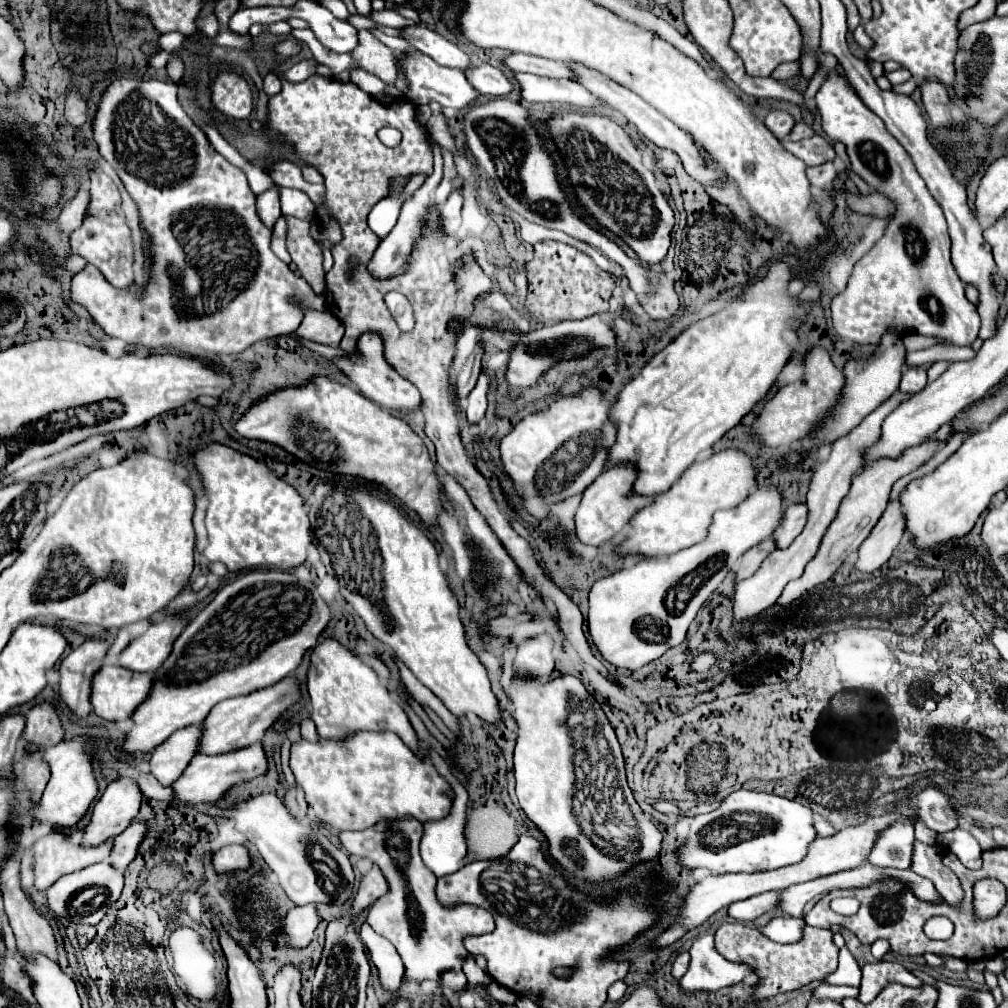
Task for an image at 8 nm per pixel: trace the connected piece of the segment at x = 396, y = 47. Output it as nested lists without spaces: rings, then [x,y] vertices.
[[[378,29],[370,30],[383,44],[387,45],[391,50],[395,51],[395,55],[402,55],[412,50],[408,42],[399,37],[393,37],[384,34]]]

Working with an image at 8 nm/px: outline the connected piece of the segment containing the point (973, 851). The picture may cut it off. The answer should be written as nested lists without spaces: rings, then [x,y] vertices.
[[[957,829],[957,831],[949,831],[949,833],[941,833],[937,837],[937,843],[941,849],[953,851],[965,867],[969,867],[969,869],[981,867],[981,845],[969,831]]]

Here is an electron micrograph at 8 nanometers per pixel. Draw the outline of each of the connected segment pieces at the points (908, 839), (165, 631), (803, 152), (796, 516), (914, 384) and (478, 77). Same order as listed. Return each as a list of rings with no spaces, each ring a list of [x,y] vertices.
[[[897,823],[889,831],[883,831],[877,839],[869,863],[875,867],[895,867],[895,869],[909,869],[913,857],[913,825],[911,823]]]
[[[187,613],[169,615],[163,623],[151,625],[141,637],[133,639],[131,645],[121,653],[119,663],[133,671],[157,671],[173,651],[175,639],[189,625]]]
[[[813,135],[809,139],[799,141],[799,143],[783,139],[781,145],[787,151],[791,151],[793,155],[797,155],[799,159],[803,159],[807,165],[819,165],[819,163],[827,163],[827,161],[835,159],[833,145],[825,137],[821,137],[821,135]]]
[[[793,503],[785,509],[783,525],[777,527],[777,531],[773,533],[773,539],[777,539],[779,549],[785,549],[793,543],[793,539],[803,531],[807,517],[809,517],[809,511],[805,503]]]
[[[909,367],[903,371],[899,391],[903,393],[919,393],[927,385],[927,371],[923,367]]]
[[[477,65],[469,71],[465,71],[469,83],[481,93],[481,95],[493,95],[493,97],[503,97],[513,91],[511,81],[505,77],[505,73],[497,67],[491,65]]]

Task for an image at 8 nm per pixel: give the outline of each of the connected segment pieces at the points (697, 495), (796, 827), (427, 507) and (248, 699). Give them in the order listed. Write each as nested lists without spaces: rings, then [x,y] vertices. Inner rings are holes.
[[[725,449],[713,453],[705,461],[693,463],[681,479],[665,493],[657,495],[649,507],[643,507],[633,519],[633,531],[617,549],[621,555],[673,555],[687,549],[707,537],[713,523],[713,513],[719,509],[731,509],[751,495],[757,487],[757,473],[753,459],[739,449]]]
[[[733,791],[721,801],[719,809],[695,817],[689,837],[679,849],[679,861],[687,869],[711,869],[715,873],[755,873],[787,867],[799,863],[817,839],[813,823],[815,813],[797,801],[759,791]]]
[[[317,377],[309,383],[309,387],[299,387],[297,391],[277,391],[277,395],[265,397],[261,403],[251,407],[241,421],[235,425],[237,433],[247,439],[261,439],[283,447],[285,451],[293,453],[301,461],[321,461],[323,467],[329,463],[349,475],[365,477],[367,481],[377,481],[387,487],[397,499],[401,499],[409,509],[415,509],[425,523],[437,523],[441,507],[439,497],[443,493],[441,483],[435,477],[433,461],[423,445],[421,437],[411,431],[407,423],[389,415],[385,409],[363,397],[361,393],[325,377]]]
[[[285,677],[275,685],[269,685],[265,689],[253,691],[249,695],[239,695],[233,699],[225,699],[219,705],[213,707],[213,711],[203,721],[203,741],[201,741],[201,753],[217,755],[225,753],[237,747],[247,747],[249,743],[257,743],[263,739],[265,731],[281,717],[285,715],[295,703],[301,699],[301,685],[295,677]]]

